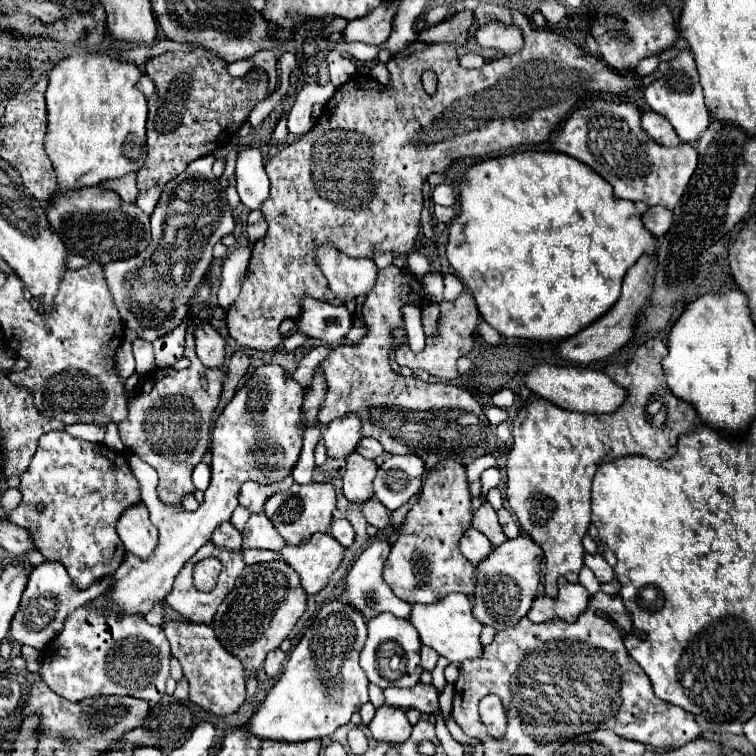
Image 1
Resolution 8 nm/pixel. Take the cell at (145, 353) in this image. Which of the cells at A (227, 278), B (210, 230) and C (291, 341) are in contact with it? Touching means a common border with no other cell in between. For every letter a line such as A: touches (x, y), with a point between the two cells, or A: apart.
A: apart
B: touches (146, 339)
C: apart

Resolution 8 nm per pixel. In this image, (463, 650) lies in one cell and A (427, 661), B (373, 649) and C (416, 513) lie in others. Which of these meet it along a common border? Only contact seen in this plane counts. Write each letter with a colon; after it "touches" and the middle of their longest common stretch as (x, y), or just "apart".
A: touches (432, 648)
B: touches (416, 631)
C: touches (443, 598)

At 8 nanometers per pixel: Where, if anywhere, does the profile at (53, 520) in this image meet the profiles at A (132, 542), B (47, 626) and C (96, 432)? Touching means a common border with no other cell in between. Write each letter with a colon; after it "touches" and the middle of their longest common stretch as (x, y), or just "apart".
A: touches (117, 524)
B: touches (72, 579)
C: touches (81, 438)

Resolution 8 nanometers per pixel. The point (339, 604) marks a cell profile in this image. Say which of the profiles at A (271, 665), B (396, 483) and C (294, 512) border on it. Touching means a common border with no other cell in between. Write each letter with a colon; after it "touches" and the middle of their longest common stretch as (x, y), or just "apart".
A: touches (283, 667)
B: apart
C: apart

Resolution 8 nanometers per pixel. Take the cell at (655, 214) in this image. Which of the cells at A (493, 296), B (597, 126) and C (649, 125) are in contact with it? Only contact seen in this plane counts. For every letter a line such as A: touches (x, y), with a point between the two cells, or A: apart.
A: touches (647, 230)
B: touches (661, 206)
C: apart

